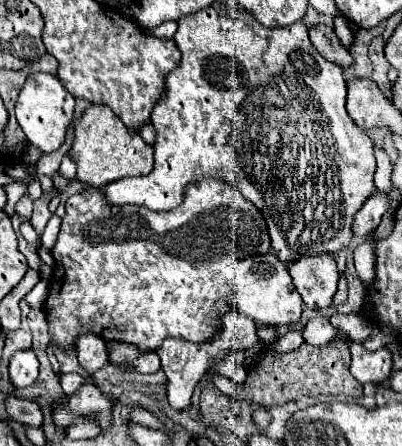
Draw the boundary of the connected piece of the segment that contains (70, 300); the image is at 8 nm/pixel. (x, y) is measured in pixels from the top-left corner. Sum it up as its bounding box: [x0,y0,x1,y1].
[44,180,270,352]

